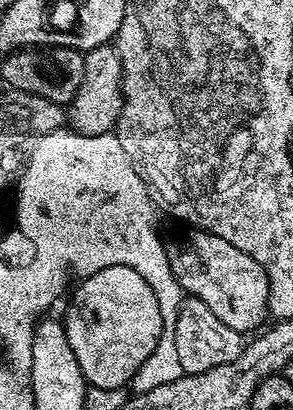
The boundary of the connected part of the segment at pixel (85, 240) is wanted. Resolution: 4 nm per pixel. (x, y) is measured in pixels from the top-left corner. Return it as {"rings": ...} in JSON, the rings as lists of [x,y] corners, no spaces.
{"rings":[[[65,127],[51,133],[46,139],[44,155],[38,156],[35,161],[33,198],[36,200],[36,213],[20,213],[20,221],[24,221],[28,234],[39,245],[42,256],[38,259],[39,268],[63,270],[64,265],[72,265],[74,272],[87,275],[117,265],[138,271],[138,275],[142,275],[142,279],[150,283],[154,299],[158,299],[158,307],[162,311],[162,335],[160,342],[156,344],[156,352],[150,355],[150,359],[146,359],[139,373],[132,376],[131,392],[144,393],[178,379],[181,372],[174,347],[174,323],[178,323],[178,311],[186,294],[170,271],[168,250],[165,242],[160,242],[160,233],[156,230],[157,202],[149,187],[131,167],[115,132],[82,135]]]}

